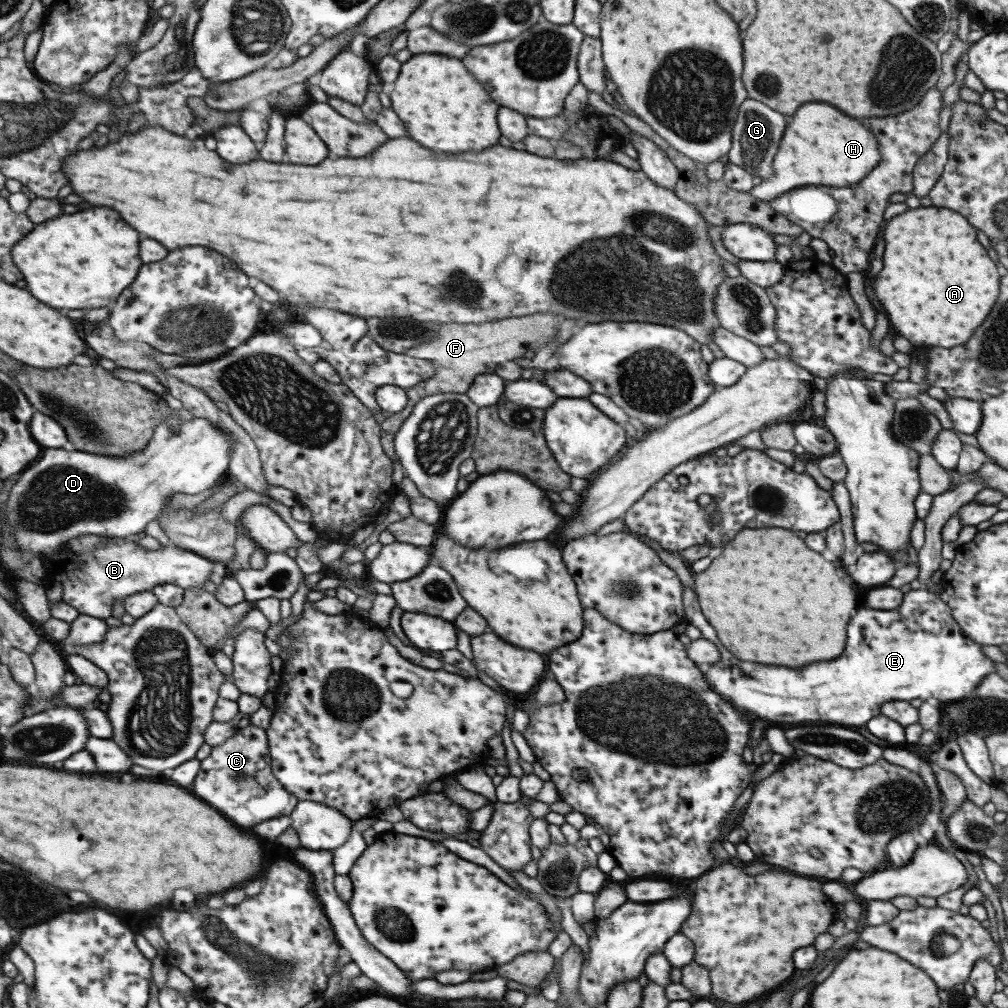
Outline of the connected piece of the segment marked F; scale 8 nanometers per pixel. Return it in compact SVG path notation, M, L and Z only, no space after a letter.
M545 311L543 314L537 313L533 316L521 316L515 319L502 319L480 324L443 323L438 326L436 335L432 339L404 350L402 353L407 356L428 360L434 368L434 373L415 386L404 389L407 395L406 405L399 412L385 414L383 422L379 424L380 446L383 452L390 460L398 460L393 450L394 434L419 399L449 391L465 395L468 386L478 374L493 373L498 364L521 358L528 350L536 350L541 342L548 342L552 334L556 332L560 321L561 317Z

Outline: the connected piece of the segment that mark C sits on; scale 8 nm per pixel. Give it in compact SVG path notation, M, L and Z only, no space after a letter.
M251 723L244 728L234 730L223 744L211 746L209 755L199 763L199 770L191 786L197 798L207 802L211 808L219 810L225 818L229 818L237 826L245 826L245 828L253 827L276 816L288 816L298 804L297 798L287 792L272 775L266 734L262 728L257 728Z

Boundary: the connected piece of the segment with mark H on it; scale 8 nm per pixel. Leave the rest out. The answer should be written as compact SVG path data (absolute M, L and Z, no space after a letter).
M809 102L797 108L789 118L779 150L772 160L773 180L757 181L748 190L755 199L772 202L775 197L803 186L831 186L845 188L867 176L867 172L881 160L877 142L869 128L857 120L845 116L833 106L821 102Z

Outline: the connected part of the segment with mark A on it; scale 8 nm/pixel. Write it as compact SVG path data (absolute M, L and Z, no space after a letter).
M913 208L899 216L893 216L883 228L883 268L873 280L873 294L881 308L887 314L891 326L899 336L921 346L941 346L951 348L963 344L971 332L985 320L989 314L999 288L997 266L987 258L983 246L975 240L973 226L957 212L948 208Z

